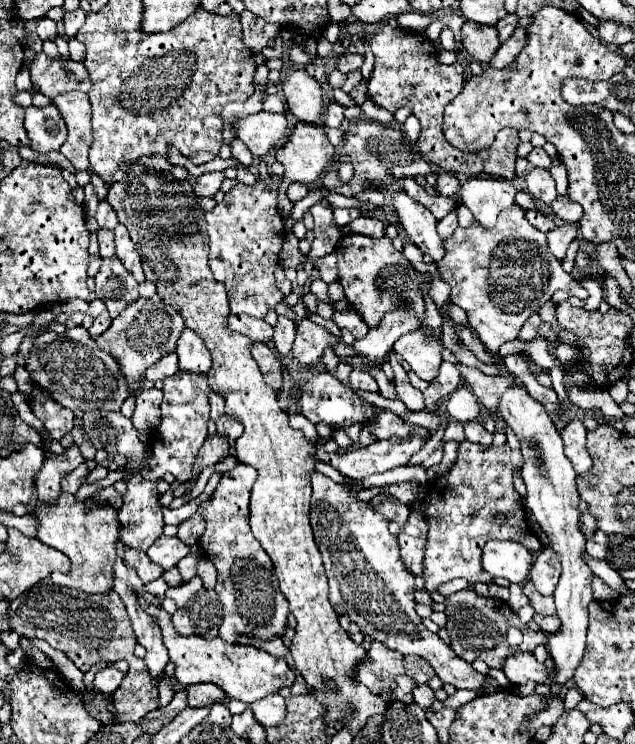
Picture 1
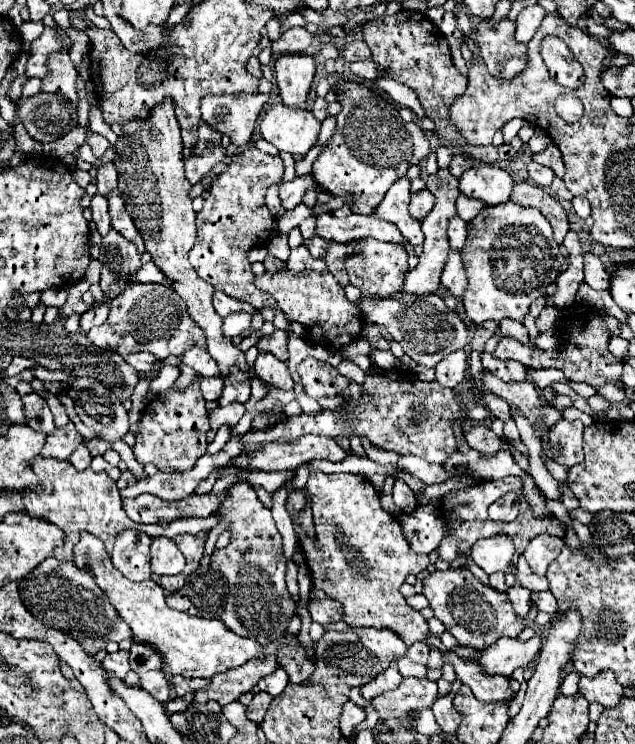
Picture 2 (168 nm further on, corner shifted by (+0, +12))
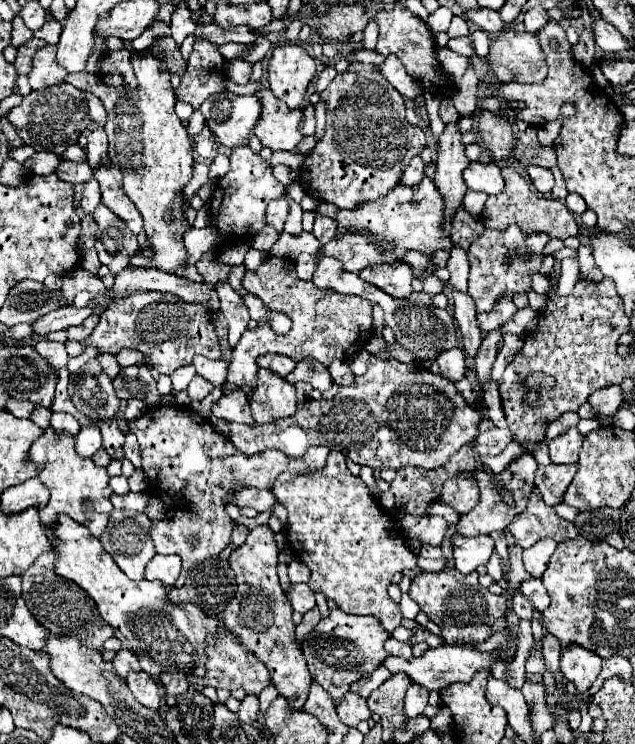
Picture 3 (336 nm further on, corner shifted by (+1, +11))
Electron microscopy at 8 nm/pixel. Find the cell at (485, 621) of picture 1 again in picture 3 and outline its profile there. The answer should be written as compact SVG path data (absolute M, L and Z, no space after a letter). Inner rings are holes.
M457 569L443 571L423 571L411 579L409 597L421 607L421 611L441 627L441 637L445 643L455 645L459 641L485 641L491 635L491 625L507 615L507 597L493 595L489 589L481 587L477 573L457 573Z

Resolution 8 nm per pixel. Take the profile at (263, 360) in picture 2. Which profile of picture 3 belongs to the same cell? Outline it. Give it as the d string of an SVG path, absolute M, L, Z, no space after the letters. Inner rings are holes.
M259 369L257 387L249 399L253 419L257 425L275 423L277 419L291 417L297 411L295 387L283 377L273 375L267 369Z

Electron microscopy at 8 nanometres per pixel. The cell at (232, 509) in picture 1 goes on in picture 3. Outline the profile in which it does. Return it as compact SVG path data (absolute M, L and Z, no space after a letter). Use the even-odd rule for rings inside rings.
M267 525L251 531L247 543L231 553L229 563L237 577L237 593L223 611L223 623L269 667L277 693L289 701L289 707L293 711L303 711L313 679L309 677L305 657L295 641L295 623L291 621L293 609L279 585L277 555L275 533Z

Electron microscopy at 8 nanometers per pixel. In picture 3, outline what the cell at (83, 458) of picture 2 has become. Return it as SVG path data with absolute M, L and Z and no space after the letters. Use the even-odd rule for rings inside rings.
M85 425L81 427L77 439L75 439L75 449L81 457L93 457L95 451L99 451L103 445L103 437L99 427L95 425Z

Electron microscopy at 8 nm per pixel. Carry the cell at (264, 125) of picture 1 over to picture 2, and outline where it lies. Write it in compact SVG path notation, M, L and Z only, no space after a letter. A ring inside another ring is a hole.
M268 94L206 96L202 100L202 118L216 132L230 136L236 146L246 146L252 138L254 124L268 100Z

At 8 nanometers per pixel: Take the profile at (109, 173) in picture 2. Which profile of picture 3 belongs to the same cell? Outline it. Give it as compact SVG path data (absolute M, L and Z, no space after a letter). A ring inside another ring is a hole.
M91 125L91 135L87 137L87 161L91 167L95 165L107 165L107 137L105 137L105 129L99 125Z

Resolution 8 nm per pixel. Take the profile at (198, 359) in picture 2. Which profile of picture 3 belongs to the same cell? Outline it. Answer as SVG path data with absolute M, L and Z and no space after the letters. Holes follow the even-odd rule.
M197 355L193 359L193 365L197 369L197 375L201 375L205 381L209 381L215 387L223 387L225 385L225 377L227 377L227 363L223 359L211 361L207 357Z

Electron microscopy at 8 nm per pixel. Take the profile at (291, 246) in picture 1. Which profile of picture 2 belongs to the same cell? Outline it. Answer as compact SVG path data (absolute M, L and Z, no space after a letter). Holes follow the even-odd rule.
M314 236L314 238L305 241L305 246L314 258L322 258L322 254L326 252L326 248L330 246L330 240L324 240L320 236Z

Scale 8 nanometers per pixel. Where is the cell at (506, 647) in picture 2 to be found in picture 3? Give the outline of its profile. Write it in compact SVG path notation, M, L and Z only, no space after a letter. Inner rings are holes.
M443 645L437 649L427 649L421 657L411 657L411 659L401 659L401 657L389 655L381 665L385 665L391 673L401 671L401 673L409 675L415 683L425 685L429 691L441 691L447 685L471 681L479 669L489 669L493 661L497 661L495 653L481 653L467 645Z

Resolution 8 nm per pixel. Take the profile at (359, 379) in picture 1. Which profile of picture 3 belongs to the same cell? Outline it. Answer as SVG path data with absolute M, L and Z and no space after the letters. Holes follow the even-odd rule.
M333 361L329 365L329 373L331 373L331 379L335 385L353 385L355 383L355 377L349 369L349 365L345 361Z

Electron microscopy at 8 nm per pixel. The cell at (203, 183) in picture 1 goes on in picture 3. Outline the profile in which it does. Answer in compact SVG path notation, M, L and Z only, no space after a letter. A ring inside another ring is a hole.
M197 157L195 163L193 163L193 177L191 177L191 181L185 185L185 189L183 189L183 193L185 193L187 197L193 197L193 195L207 183L207 171L209 171L207 161Z

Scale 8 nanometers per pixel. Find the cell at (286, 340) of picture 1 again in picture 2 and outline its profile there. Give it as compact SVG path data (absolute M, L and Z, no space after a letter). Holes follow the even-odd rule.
M274 330L270 336L260 338L258 350L260 350L260 352L270 352L270 354L274 354L276 358L280 358L280 360L286 362L286 360L288 360L286 344L288 344L288 334L286 334L284 330Z

